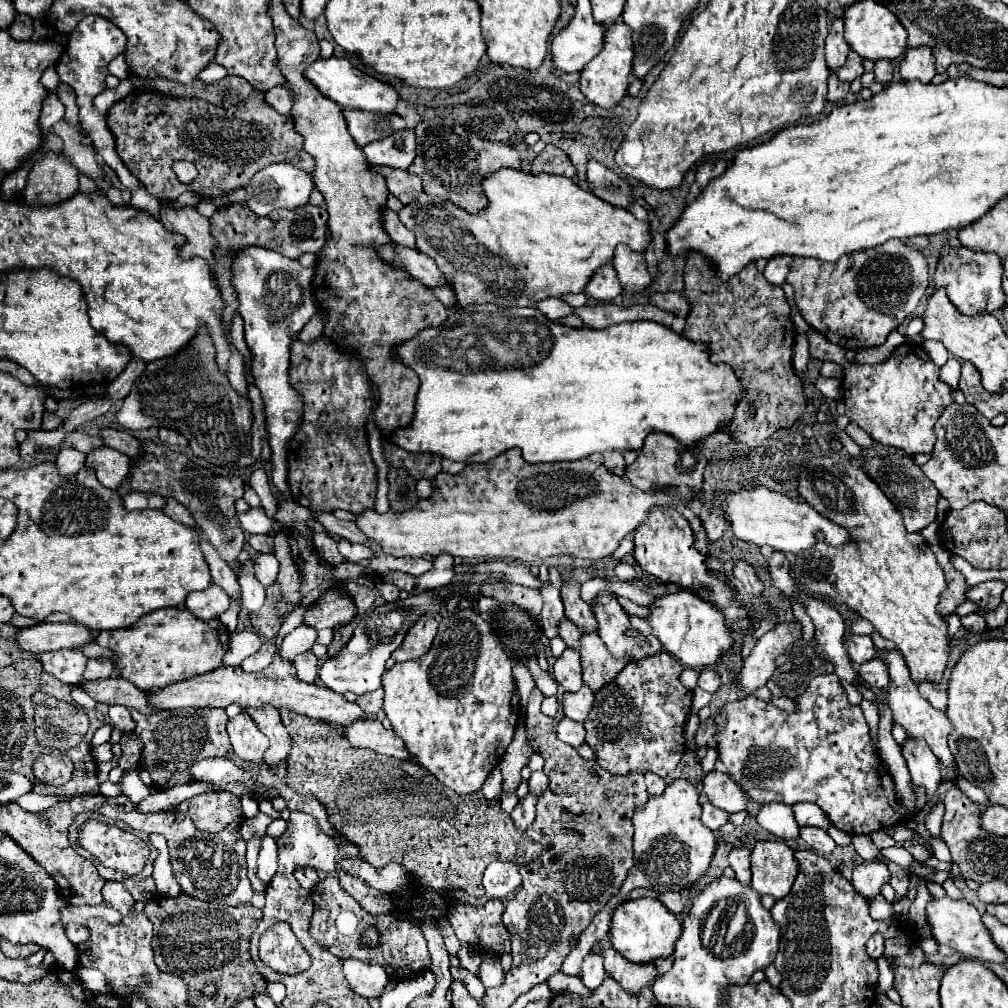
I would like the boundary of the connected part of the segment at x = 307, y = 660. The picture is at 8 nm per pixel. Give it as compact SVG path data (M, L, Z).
M308 650L308 652L300 654L300 656L296 656L294 664L296 664L298 676L300 676L302 680L316 678L316 670L314 670L314 652L312 652L312 650Z

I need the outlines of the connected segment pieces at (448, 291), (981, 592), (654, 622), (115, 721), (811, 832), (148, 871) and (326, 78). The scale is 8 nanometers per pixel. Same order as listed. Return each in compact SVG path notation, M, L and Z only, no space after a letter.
M444 282L444 284L440 284L440 286L434 286L434 288L430 288L430 290L434 292L434 296L436 296L446 308L450 308L450 306L456 304L456 294L454 294L454 290L450 288L448 282Z
M988 580L984 584L978 584L978 586L972 586L968 592L966 592L966 598L968 600L974 600L982 606L980 614L988 614L992 610L996 610L1000 604L1002 604L1002 592L1004 592L1006 584L1004 582L996 582L996 580Z
M682 590L676 594L660 596L650 608L652 612L648 624L652 626L654 636L660 638L668 654L672 654L688 668L714 668L734 646L732 628L726 626L724 612L718 606L694 596L692 592Z
M110 706L108 718L114 728L120 728L122 732L132 732L134 730L134 718L130 716L130 710L124 706Z
M800 828L800 838L818 854L830 854L836 844L822 828Z
M138 832L138 836L150 846L150 858L148 858L144 870L138 876L124 876L124 878L118 878L118 880L128 888L128 892L132 894L134 900L150 902L156 896L156 886L154 886L154 880L152 880L152 862L156 858L156 848L150 844L150 838L148 838L146 832Z
M334 56L326 60L318 58L304 70L304 76L320 90L320 94L340 104L342 108L356 108L356 110L368 110L368 112L394 112L398 102L398 94L390 84L384 84L360 72L346 58L334 58Z

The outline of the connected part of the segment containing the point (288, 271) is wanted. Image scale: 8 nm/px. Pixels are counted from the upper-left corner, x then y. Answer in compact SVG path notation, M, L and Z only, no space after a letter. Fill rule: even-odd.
M246 248L238 252L232 262L234 288L238 292L240 314L244 318L246 344L252 352L252 376L264 402L268 444L272 450L272 484L274 488L290 496L288 486L288 462L286 444L300 428L302 422L302 396L290 384L290 344L292 338L304 328L304 324L318 312L318 300L312 292L312 268L302 268L298 260L290 260L278 252L266 248ZM294 412L294 414L290 414ZM294 416L294 418L290 418Z

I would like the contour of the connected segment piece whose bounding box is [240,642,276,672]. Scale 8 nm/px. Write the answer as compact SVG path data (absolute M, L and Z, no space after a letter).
M264 642L262 648L256 654L252 654L250 658L246 658L240 666L244 672L260 672L272 662L274 652L276 652L276 646L272 642Z

